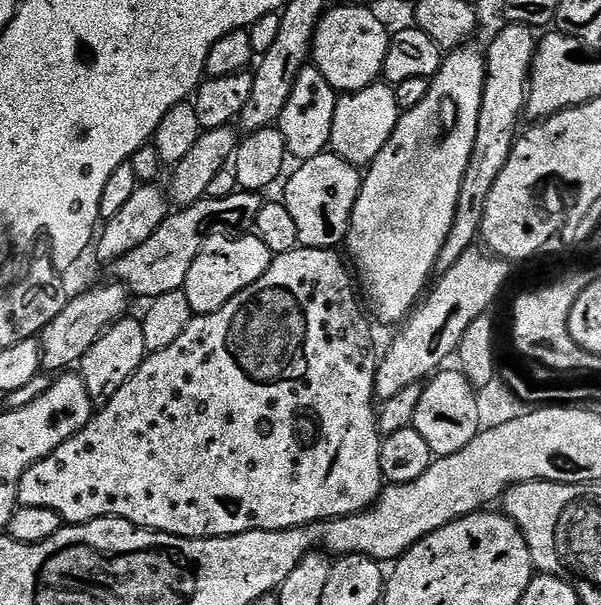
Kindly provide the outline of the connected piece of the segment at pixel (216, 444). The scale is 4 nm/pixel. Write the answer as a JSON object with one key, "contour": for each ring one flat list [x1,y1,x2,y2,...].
{"contour":[[299,245,294,251,273,256,270,260,270,267,264,273,264,277,260,277,260,281,252,281,252,285,248,285,248,289,236,293,236,297,232,297,232,301,228,301,216,313,195,315,190,320,188,329,184,329,184,333,180,333,180,337,176,337,176,341,172,345,168,345,168,349,147,354,146,359,140,365,140,369,136,369,136,373,132,373,132,377,128,381,124,381,124,385,120,385,120,393,116,393,116,397,112,397,112,401,108,401,97,413,91,415,88,425,84,425,84,429,80,429,72,437,68,437,68,441,64,441,64,445,60,445,48,457,36,461,28,468,24,477,20,477,18,507,52,509,66,525,113,517,135,523,138,527,146,527,149,531,163,531,169,535,179,535,185,539,225,539,228,535,239,535,245,531,286,531,289,527,304,527,308,523,320,523,327,519,339,519,342,515,355,515,361,511,371,510,375,501,382,496,384,486,382,466,380,465,383,436,378,430,376,396,374,393,374,375,378,372,380,351,374,348,374,331,370,328,371,320,360,302,359,292,358,295,354,292,354,287,356,288,355,280,352,278,348,267,348,272,346,272,346,267,342,264,342,259,337,255,338,253,334,249]]}

